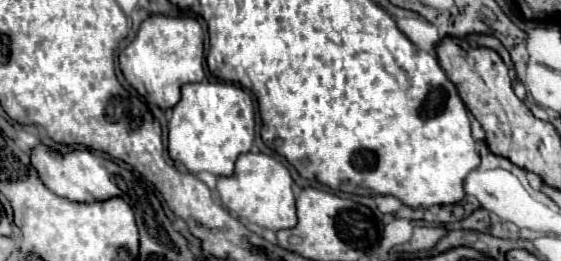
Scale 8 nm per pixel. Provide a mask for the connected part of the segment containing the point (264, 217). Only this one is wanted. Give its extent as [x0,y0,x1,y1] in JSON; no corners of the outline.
[217,152,297,232]

